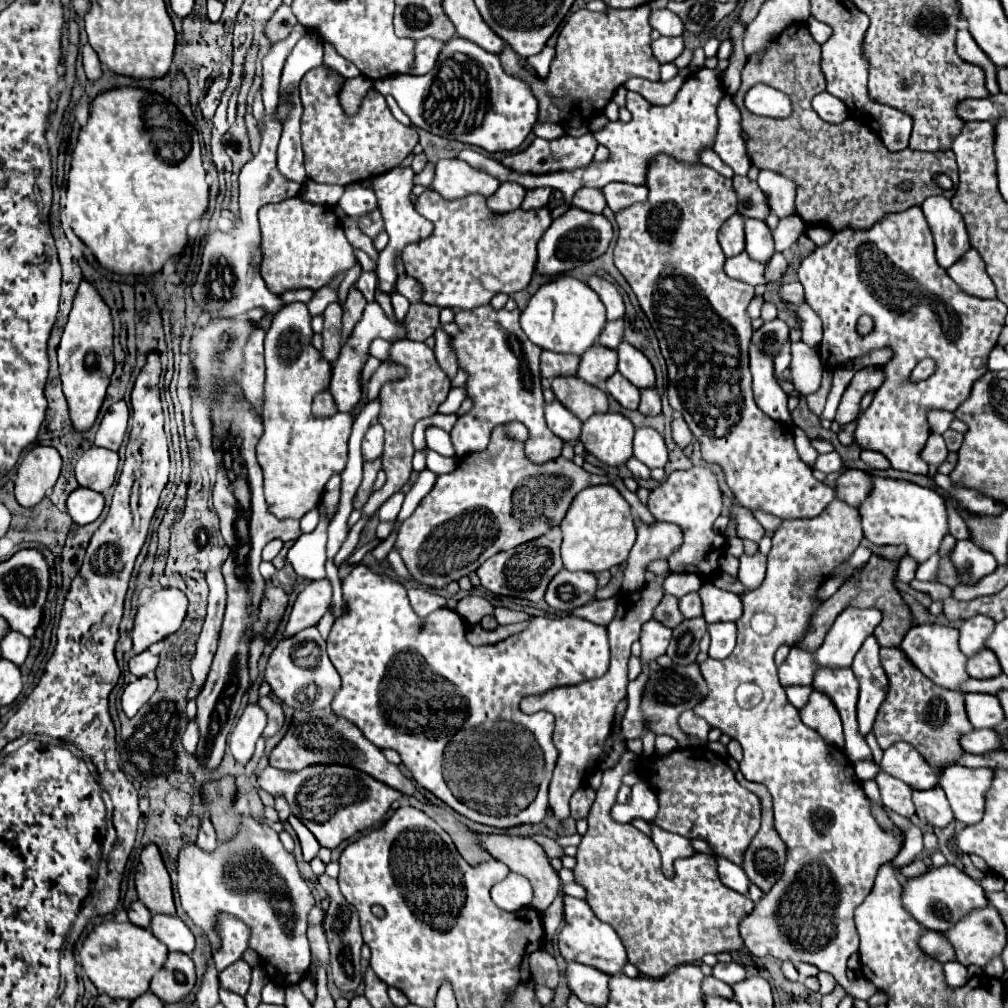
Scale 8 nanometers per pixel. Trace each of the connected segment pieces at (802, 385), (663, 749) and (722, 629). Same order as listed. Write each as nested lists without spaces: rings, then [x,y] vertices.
[[[802,340],[792,344],[792,364],[790,364],[792,384],[800,394],[812,394],[818,390],[822,380],[822,360],[816,348],[806,346]]]
[[[656,736],[656,752],[660,754],[668,754],[674,752],[678,748],[678,742],[670,736]]]
[[[716,622],[708,626],[712,644],[708,654],[712,658],[728,658],[736,644],[736,624],[734,622]]]

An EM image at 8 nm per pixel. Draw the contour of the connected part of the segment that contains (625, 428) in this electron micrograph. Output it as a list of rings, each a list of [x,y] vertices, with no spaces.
[[[594,414],[582,424],[580,442],[586,452],[608,466],[620,466],[632,456],[634,426],[622,414]]]

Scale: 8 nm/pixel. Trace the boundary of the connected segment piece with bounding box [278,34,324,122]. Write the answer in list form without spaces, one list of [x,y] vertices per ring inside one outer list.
[[[306,34],[298,40],[298,44],[292,48],[286,64],[284,64],[284,72],[282,72],[282,82],[280,82],[280,106],[278,106],[278,118],[284,122],[288,112],[290,112],[290,104],[286,102],[288,98],[288,90],[294,84],[300,84],[302,76],[312,70],[322,66],[322,42],[316,34]]]

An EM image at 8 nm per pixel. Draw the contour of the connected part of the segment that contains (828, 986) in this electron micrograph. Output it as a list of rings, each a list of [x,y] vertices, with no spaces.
[[[820,972],[820,974],[818,974],[818,980],[820,980],[820,994],[822,994],[822,996],[830,994],[830,992],[836,988],[836,980],[834,980],[830,974],[826,974],[826,972]]]

